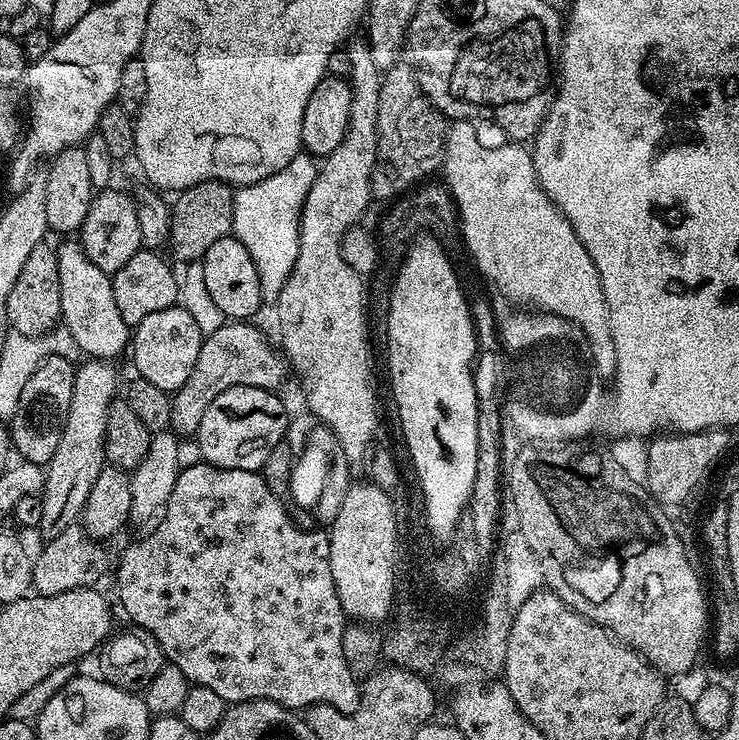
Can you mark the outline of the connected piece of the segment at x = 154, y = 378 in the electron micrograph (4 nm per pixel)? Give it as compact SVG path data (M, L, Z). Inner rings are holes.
M181 306L157 310L155 314L142 318L142 322L131 329L130 355L136 367L135 375L158 386L158 390L175 394L186 382L186 378L190 378L198 362L198 350L202 350L204 337L193 315Z

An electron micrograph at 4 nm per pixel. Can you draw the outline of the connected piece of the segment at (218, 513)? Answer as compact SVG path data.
M207 462L181 468L174 482L174 490L170 490L170 498L162 509L162 515L151 525L152 532L123 549L120 565L114 571L116 584L120 587L120 604L141 633L156 639L158 646L164 651L167 663L178 666L178 670L182 670L182 674L186 674L193 685L201 684L206 686L206 690L214 690L214 694L218 694L218 698L225 702L273 700L293 710L303 710L311 704L325 704L334 706L334 710L339 712L353 712L360 705L361 685L342 652L346 617L334 590L334 578L330 574L328 534L324 530L311 532L308 528L299 528L292 521L291 514L284 509L284 503L281 497L274 495L270 486L266 486L260 472L219 468Z

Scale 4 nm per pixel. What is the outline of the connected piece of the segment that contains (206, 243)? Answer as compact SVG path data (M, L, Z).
M220 180L198 182L185 188L175 197L171 205L172 218L168 221L166 244L180 262L203 260L206 250L218 242L218 238L229 235L234 222L233 185L224 184Z

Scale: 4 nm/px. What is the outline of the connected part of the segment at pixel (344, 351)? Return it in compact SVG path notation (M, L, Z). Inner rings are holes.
M367 39L355 40L346 48L352 67L352 101L346 138L342 138L338 150L323 157L319 165L300 215L300 249L294 270L286 286L282 286L280 293L274 297L276 324L280 327L278 344L291 371L293 368L304 383L307 411L323 427L325 424L332 431L333 438L340 443L339 451L349 462L363 461L369 455L376 427L380 424L380 416L376 413L376 380L372 377L372 348L368 345L368 300L364 297L366 280L347 264L340 249L344 236L361 223L360 215L367 210L368 203L373 203L372 171L376 169L378 154L378 94L382 76L374 66L374 58L370 58Z

